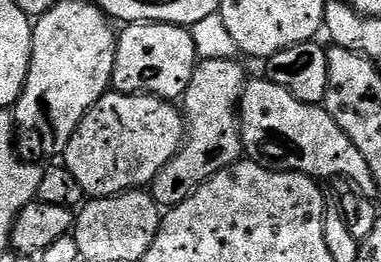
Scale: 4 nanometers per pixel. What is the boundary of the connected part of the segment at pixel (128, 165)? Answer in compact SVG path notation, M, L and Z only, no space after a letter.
M104 94L98 102L85 113L77 131L71 136L63 155L63 165L75 176L82 191L93 198L112 198L114 194L123 194L130 190L145 188L152 183L166 164L181 149L187 129L183 114L172 101L164 98L152 98L150 94Z

